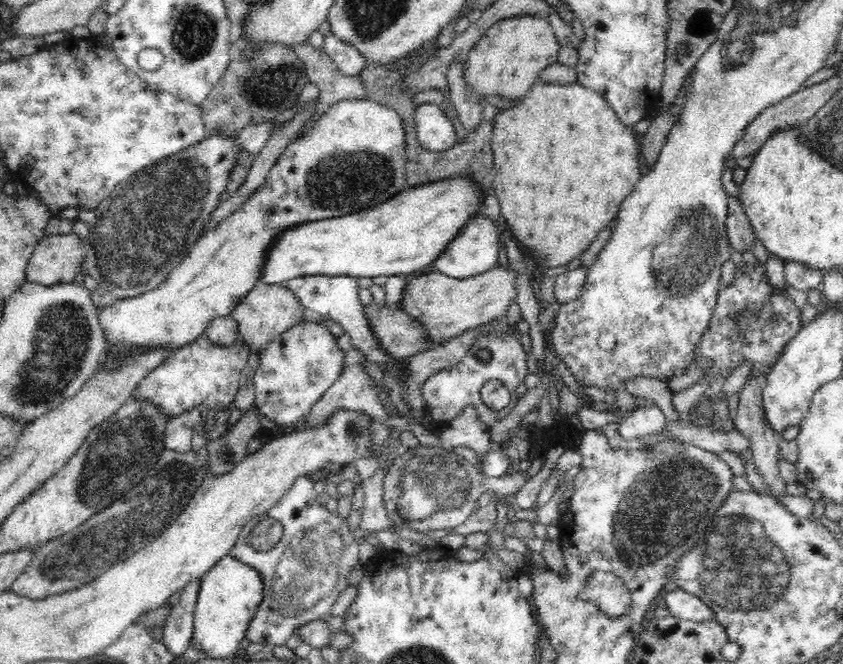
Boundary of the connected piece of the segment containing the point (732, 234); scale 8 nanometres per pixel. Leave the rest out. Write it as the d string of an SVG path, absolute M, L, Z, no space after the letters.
M728 195L728 216L726 216L726 227L728 240L731 248L738 252L746 252L754 246L757 236L751 226L750 219L745 213L745 208L740 202L740 198Z

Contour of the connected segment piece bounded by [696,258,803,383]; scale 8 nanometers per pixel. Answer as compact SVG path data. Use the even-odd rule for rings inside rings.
M757 258L755 263L753 269L747 269L745 265L736 268L734 282L726 288L718 288L718 302L712 320L702 336L700 346L696 348L696 366L706 368L701 379L710 376L713 383L720 376L728 378L744 362L752 366L748 379L758 375L765 378L787 342L803 326L798 306L784 289L778 289L768 282L764 266Z

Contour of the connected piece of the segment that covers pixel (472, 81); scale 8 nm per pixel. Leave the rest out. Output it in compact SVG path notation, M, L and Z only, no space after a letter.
M516 16L494 24L475 42L465 60L464 81L468 94L482 104L489 96L516 101L537 82L540 72L557 62L560 45L550 23L538 16Z

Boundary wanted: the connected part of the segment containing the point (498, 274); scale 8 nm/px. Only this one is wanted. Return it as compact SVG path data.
M496 264L492 270L470 278L450 278L437 271L413 278L404 289L399 307L423 326L433 344L445 342L482 324L506 315L516 297L517 273L509 266Z

